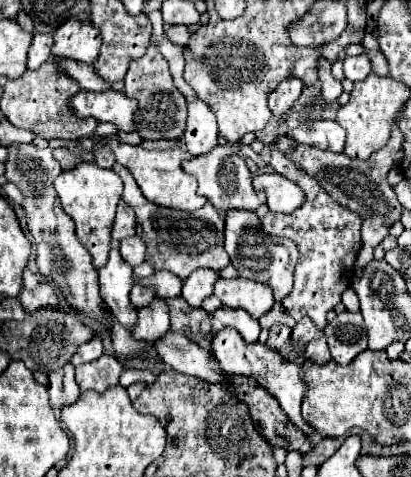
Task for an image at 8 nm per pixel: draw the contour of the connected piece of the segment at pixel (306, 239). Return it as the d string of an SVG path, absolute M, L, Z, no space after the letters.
M271 143L271 167L275 169L275 173L279 173L279 175L287 177L289 181L297 183L305 193L305 203L299 209L295 209L293 213L279 214L269 211L261 219L261 229L267 235L287 237L299 249L299 261L297 261L297 267L295 267L295 287L293 287L291 295L285 297L283 307L289 311L289 315L295 321L299 321L301 317L311 317L315 327L319 327L323 331L325 325L327 325L327 313L341 301L341 293L347 287L351 287L351 283L353 283L353 269L355 269L353 265L355 265L355 259L357 259L359 249L361 249L361 235L359 235L361 219L359 219L359 215L353 215L349 209L343 209L339 203L335 203L325 193L325 189L317 183L317 179L313 179L311 175L305 175L305 171L301 171L297 165L293 165L289 159L285 159L285 155L281 155L281 151L277 151L277 147L273 147L273 143Z

